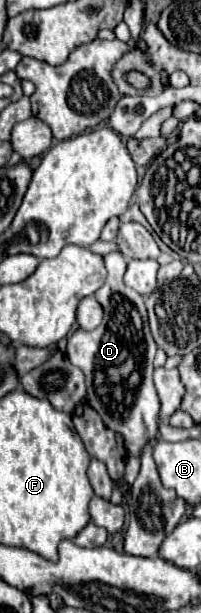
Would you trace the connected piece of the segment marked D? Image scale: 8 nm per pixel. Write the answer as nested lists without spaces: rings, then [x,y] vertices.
[[[105,255],[107,281],[95,293],[95,299],[105,309],[103,323],[93,331],[77,329],[67,343],[69,361],[85,373],[87,381],[87,401],[101,415],[103,423],[119,431],[125,437],[125,447],[129,455],[141,455],[147,441],[157,437],[159,427],[159,397],[153,385],[153,359],[157,345],[149,331],[145,297],[125,287],[125,259],[123,255]]]

